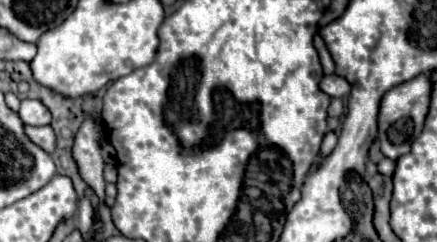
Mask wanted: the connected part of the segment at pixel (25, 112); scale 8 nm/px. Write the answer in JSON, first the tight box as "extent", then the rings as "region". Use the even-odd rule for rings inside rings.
{"extent":[18,99,52,125],"region":[[[22,99],[18,115],[26,125],[48,125],[52,119],[50,111],[36,99]]]}

